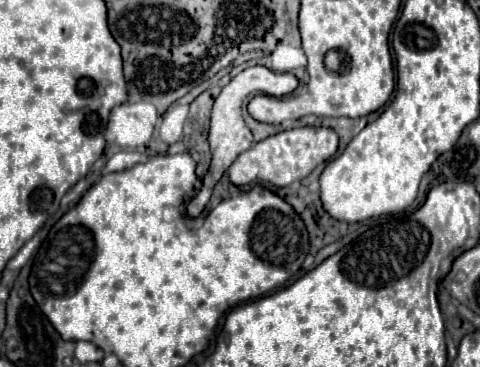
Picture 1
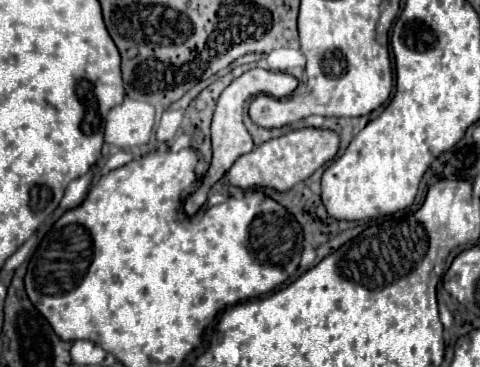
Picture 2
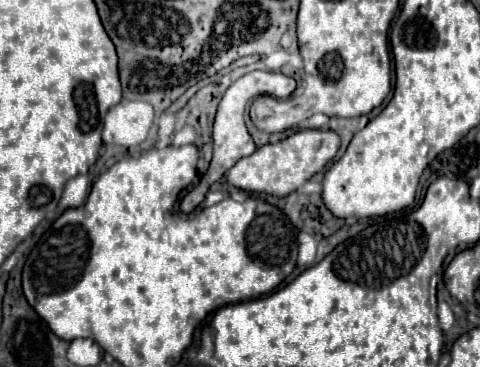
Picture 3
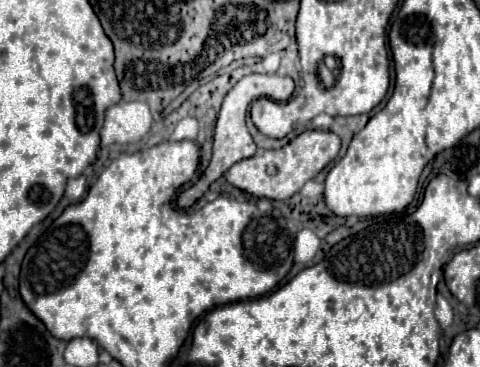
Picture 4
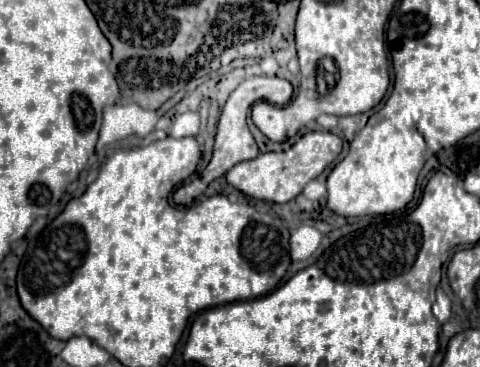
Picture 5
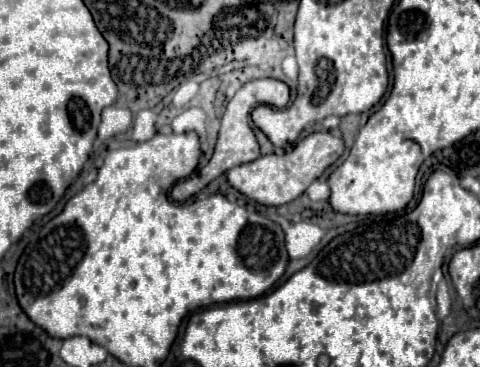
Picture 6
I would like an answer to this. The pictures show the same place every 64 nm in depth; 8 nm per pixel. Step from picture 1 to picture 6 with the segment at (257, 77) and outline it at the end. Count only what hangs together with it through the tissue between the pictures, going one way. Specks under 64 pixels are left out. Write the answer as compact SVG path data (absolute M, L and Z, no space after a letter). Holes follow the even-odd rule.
M258 78L258 80L250 80L246 82L236 94L234 98L228 102L226 106L226 112L222 116L222 122L220 122L220 132L218 132L218 140L216 140L216 148L214 148L214 156L212 160L202 168L198 170L198 178L186 178L186 180L180 180L170 196L172 200L176 202L186 202L190 200L194 194L198 194L200 190L204 190L214 178L226 174L230 168L238 166L238 164L244 164L244 162L252 162L260 156L260 148L258 148L258 142L254 138L254 132L248 124L248 114L258 106L258 104L268 104L268 106L276 106L276 108L284 108L290 100L290 88L286 82L282 80L274 80L274 78Z

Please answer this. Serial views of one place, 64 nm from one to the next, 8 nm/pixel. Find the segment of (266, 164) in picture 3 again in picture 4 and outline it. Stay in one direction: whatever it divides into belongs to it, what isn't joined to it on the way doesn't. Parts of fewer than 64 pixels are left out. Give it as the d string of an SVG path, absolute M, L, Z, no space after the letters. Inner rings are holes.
M306 130L300 136L292 138L282 148L270 148L264 152L254 154L252 158L244 158L236 162L228 172L226 180L256 196L256 198L272 198L272 200L286 200L296 194L304 182L312 180L324 166L328 166L340 152L340 138L334 132L326 130Z

